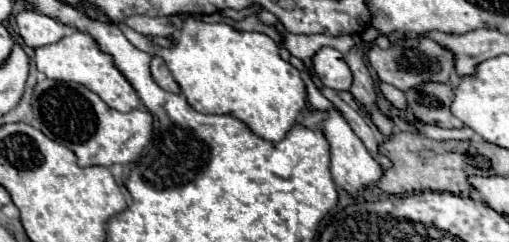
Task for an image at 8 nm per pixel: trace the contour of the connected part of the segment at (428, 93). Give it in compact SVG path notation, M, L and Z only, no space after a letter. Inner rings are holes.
M424 81L422 85L408 89L406 99L408 109L418 121L434 123L438 127L464 127L464 123L450 113L450 103L454 99L450 83Z

